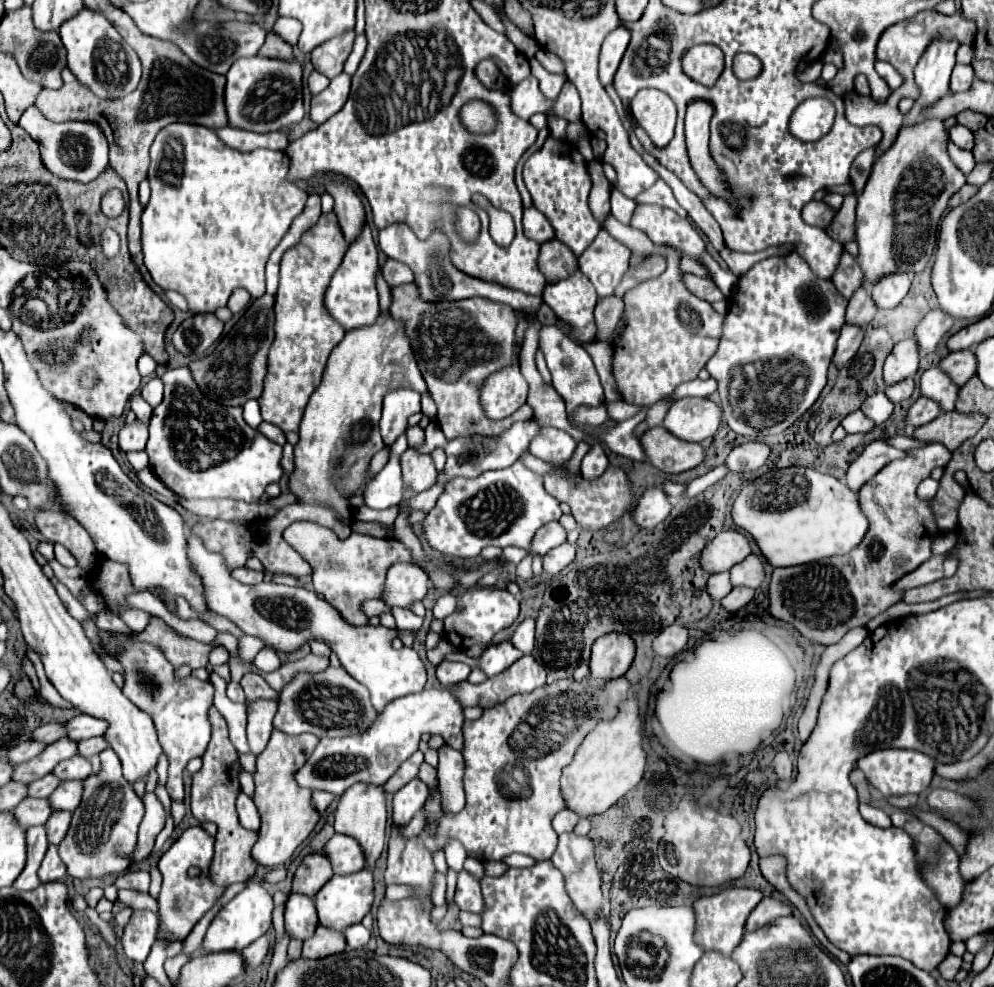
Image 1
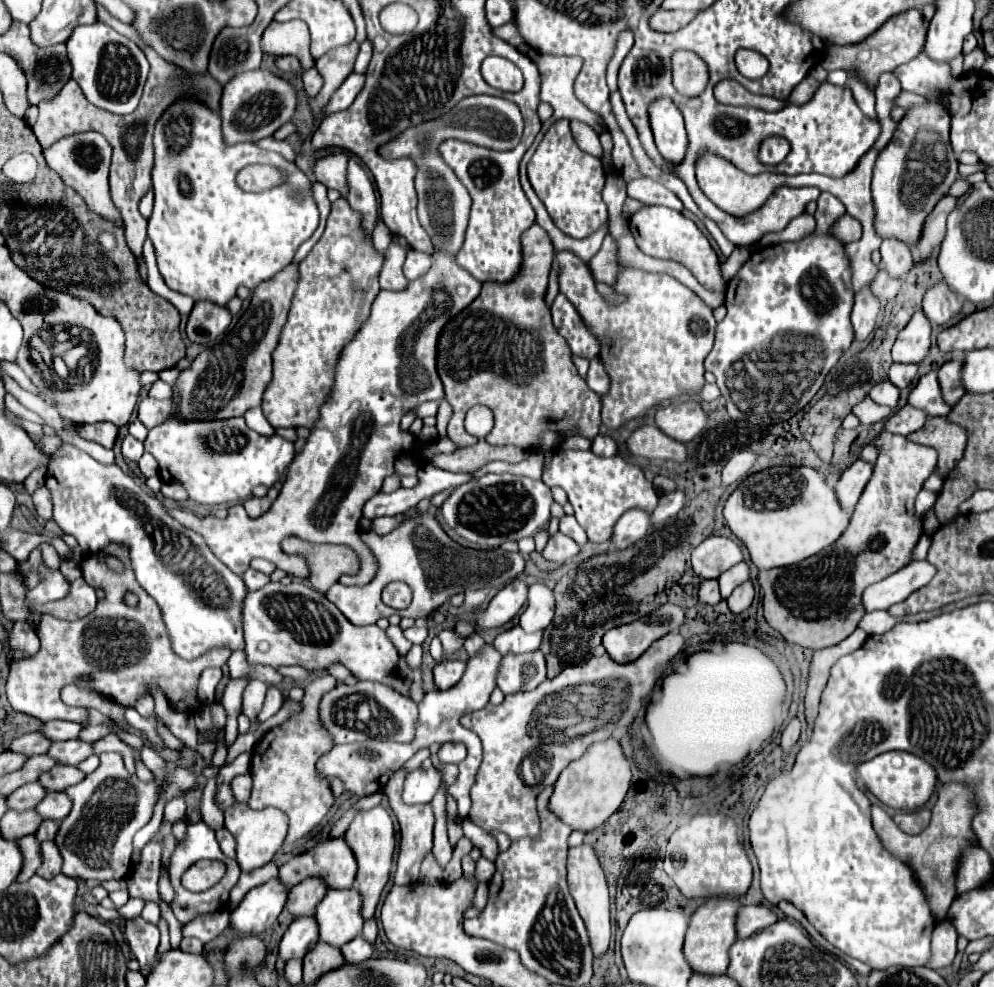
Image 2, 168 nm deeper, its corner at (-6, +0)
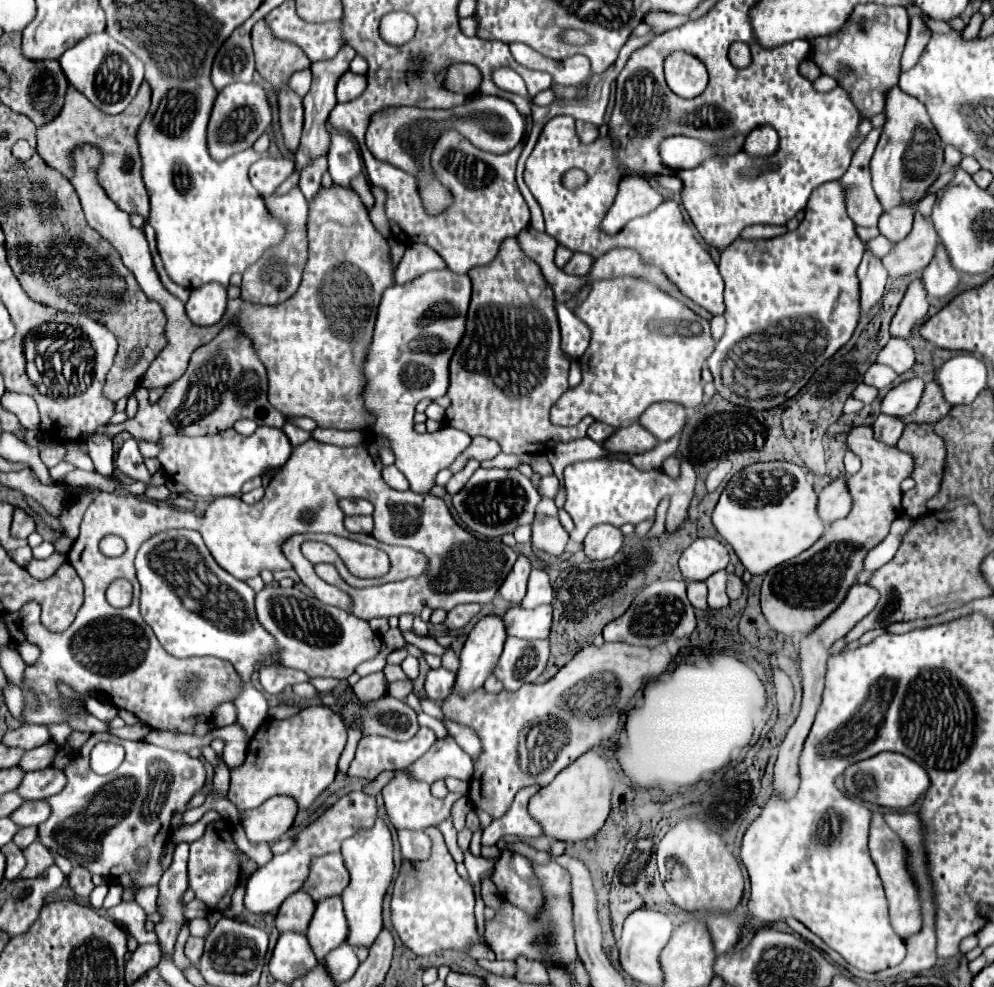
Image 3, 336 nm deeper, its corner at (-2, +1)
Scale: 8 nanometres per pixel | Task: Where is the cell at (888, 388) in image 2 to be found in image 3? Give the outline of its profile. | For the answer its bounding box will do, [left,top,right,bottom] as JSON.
[864,363,896,389]

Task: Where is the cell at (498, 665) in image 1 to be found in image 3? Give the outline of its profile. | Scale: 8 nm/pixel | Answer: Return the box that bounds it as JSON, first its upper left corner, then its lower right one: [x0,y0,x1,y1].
[504,605,552,639]

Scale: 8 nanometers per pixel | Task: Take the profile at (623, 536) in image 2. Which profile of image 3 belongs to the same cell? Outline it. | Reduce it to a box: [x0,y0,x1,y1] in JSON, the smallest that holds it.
[584,525,624,559]

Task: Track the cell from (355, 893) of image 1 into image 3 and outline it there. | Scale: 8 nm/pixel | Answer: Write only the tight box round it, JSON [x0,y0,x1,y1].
[306,897,348,959]

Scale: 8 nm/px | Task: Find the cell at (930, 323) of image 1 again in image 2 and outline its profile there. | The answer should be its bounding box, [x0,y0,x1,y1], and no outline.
[922,282,962,326]

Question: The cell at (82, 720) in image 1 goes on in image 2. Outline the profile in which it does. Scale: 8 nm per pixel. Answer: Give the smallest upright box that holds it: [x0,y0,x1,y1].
[38,720,82,742]

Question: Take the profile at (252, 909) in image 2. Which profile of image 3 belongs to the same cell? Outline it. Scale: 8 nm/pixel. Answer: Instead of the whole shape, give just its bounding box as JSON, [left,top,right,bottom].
[244,791,376,915]

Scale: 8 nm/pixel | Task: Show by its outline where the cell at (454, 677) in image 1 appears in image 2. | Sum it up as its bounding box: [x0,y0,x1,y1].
[434,660,466,690]

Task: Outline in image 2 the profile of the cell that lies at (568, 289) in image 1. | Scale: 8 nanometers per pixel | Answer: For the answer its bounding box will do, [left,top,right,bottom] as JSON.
[552,294,600,360]

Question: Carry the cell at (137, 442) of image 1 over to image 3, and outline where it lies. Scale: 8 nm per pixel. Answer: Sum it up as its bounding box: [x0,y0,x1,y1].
[116,439,150,483]

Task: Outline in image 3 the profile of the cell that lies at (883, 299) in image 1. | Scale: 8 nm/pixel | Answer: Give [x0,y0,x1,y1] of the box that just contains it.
[878,205,914,243]

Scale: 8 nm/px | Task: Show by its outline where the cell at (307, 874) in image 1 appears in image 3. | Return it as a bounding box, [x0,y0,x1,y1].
[276,891,316,933]

